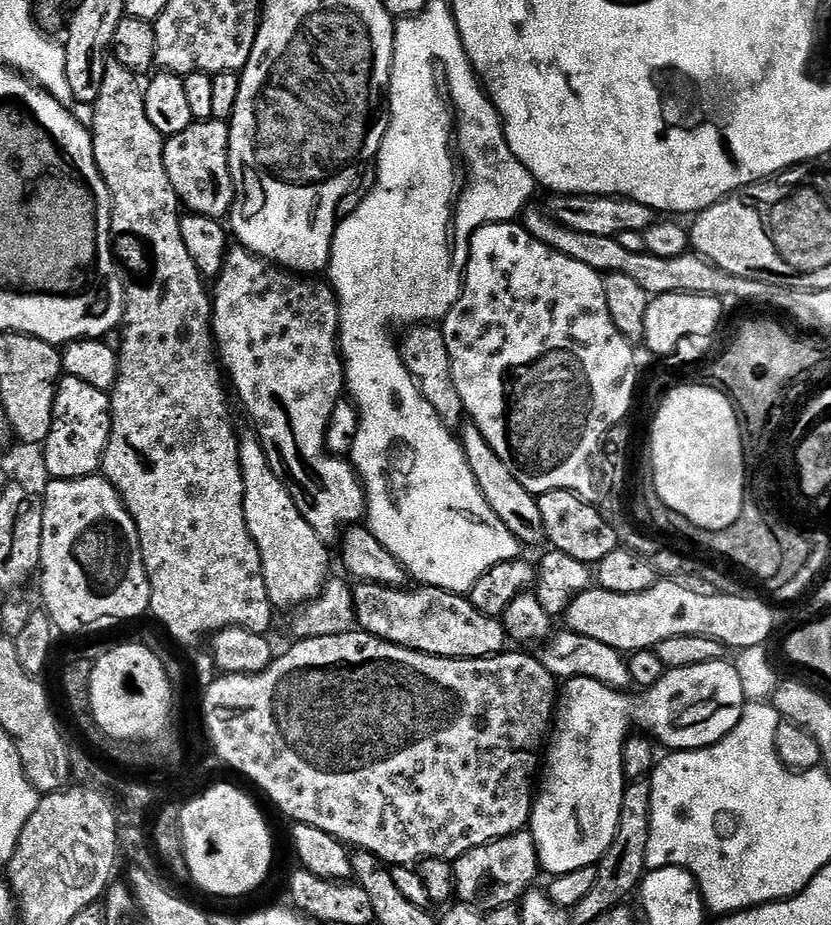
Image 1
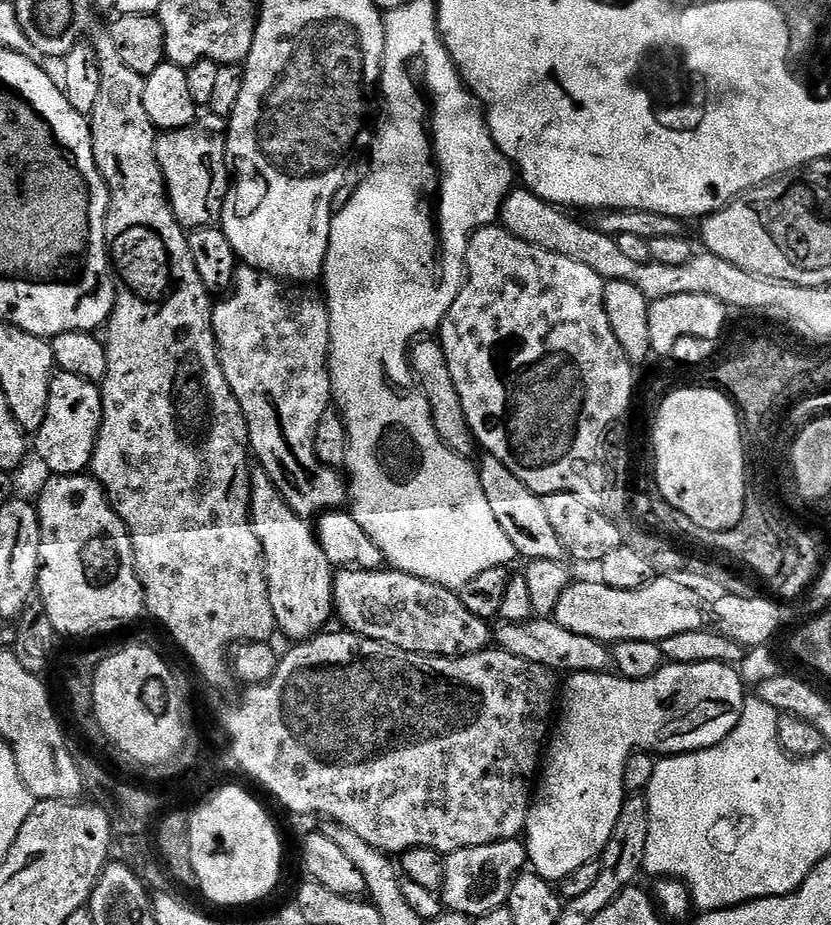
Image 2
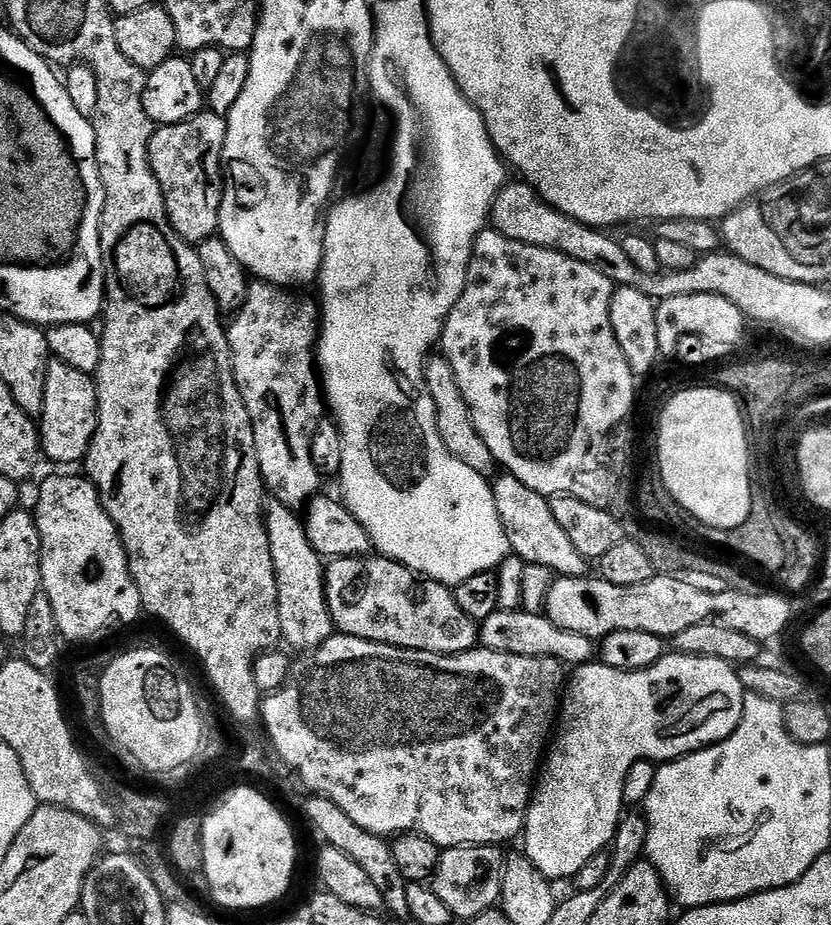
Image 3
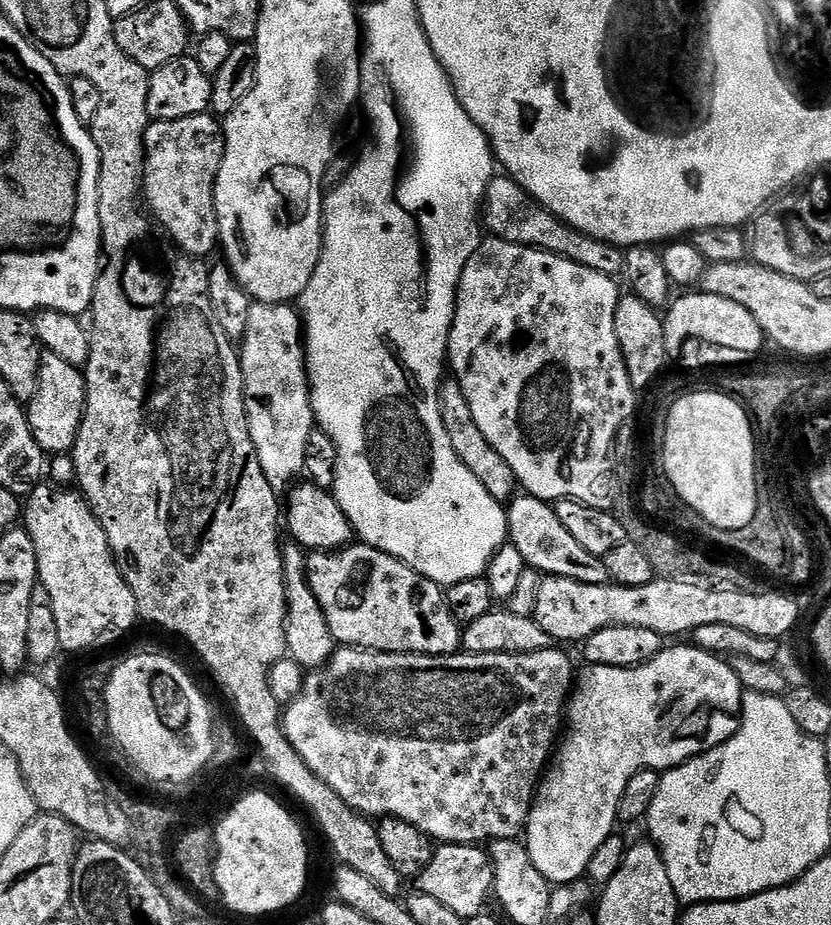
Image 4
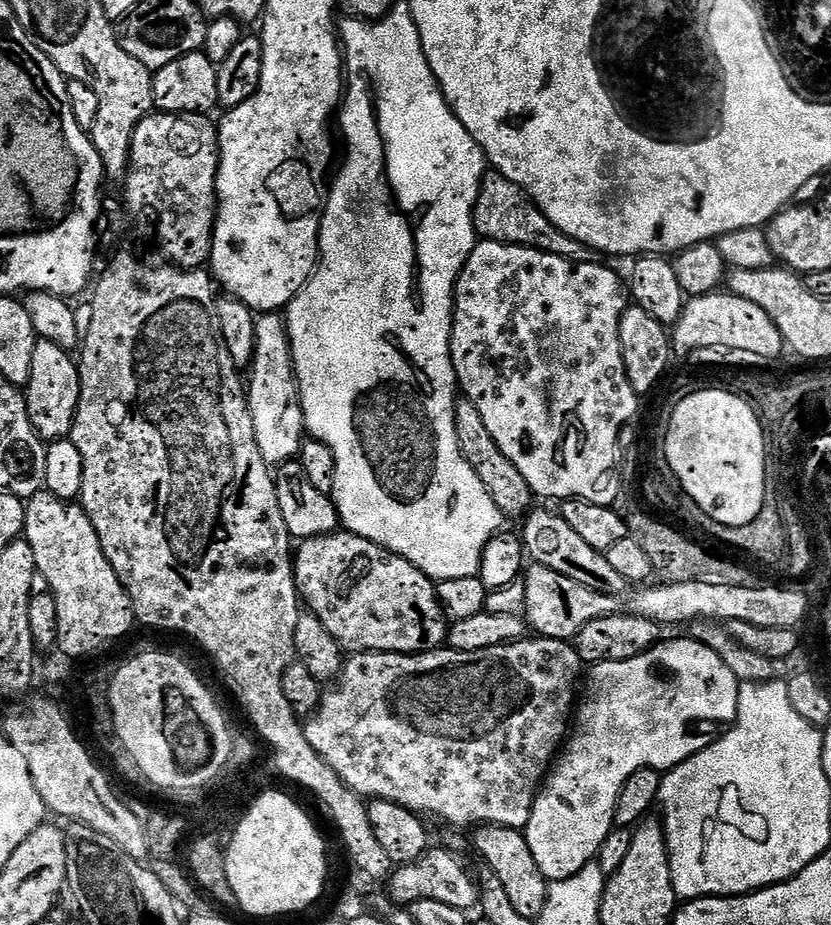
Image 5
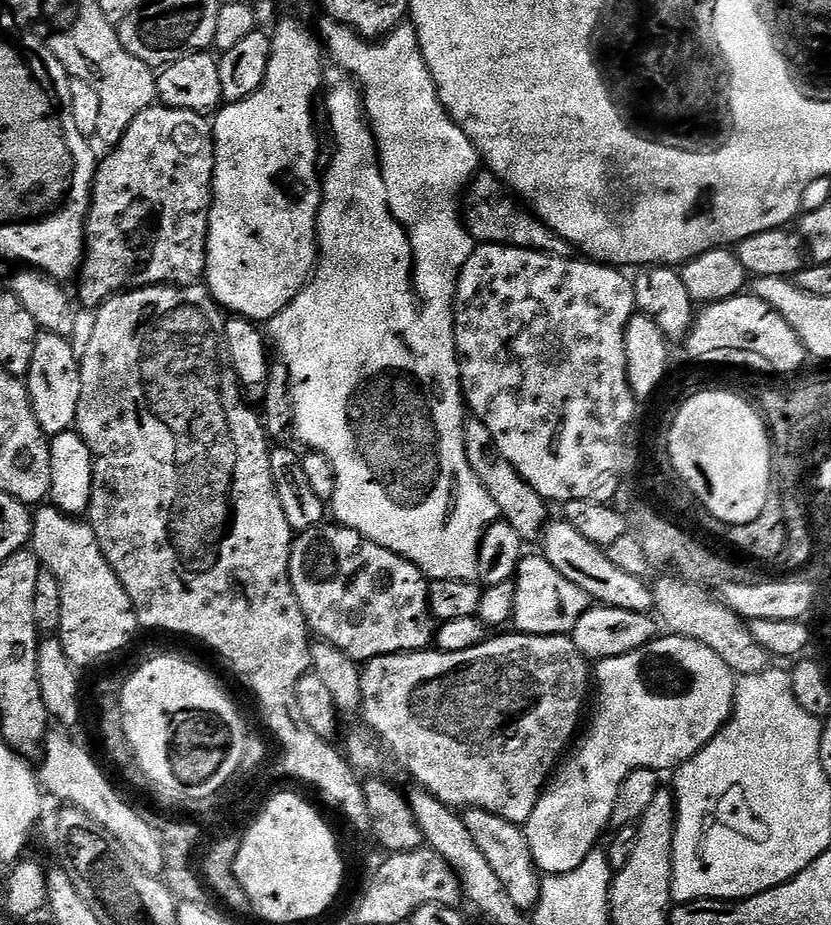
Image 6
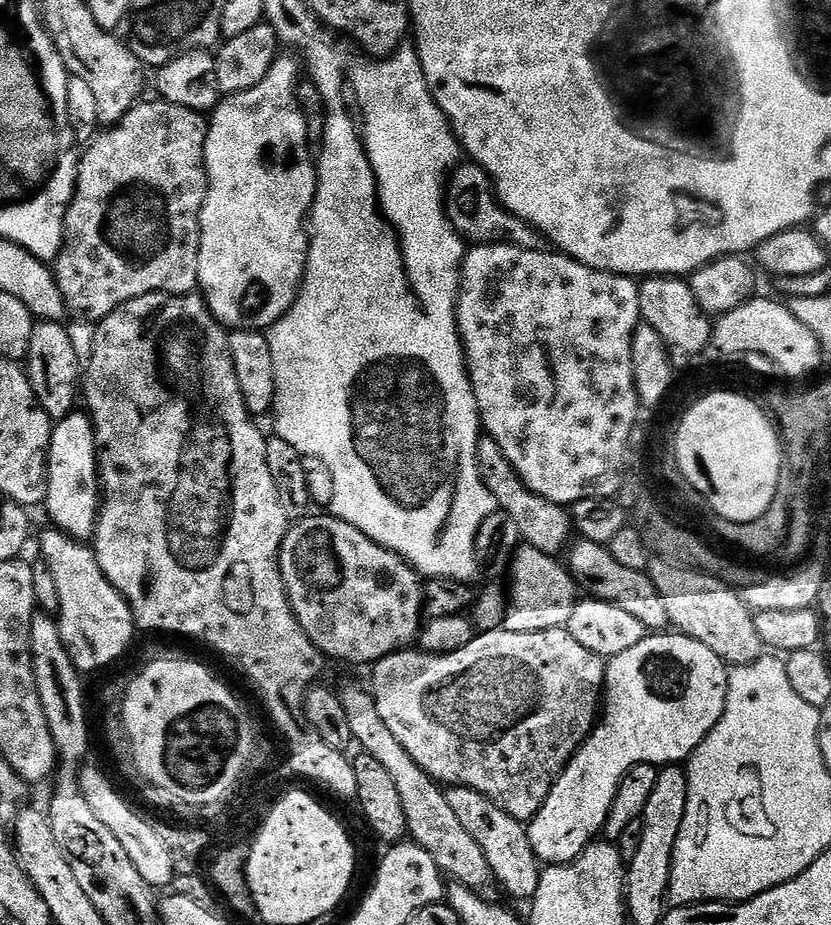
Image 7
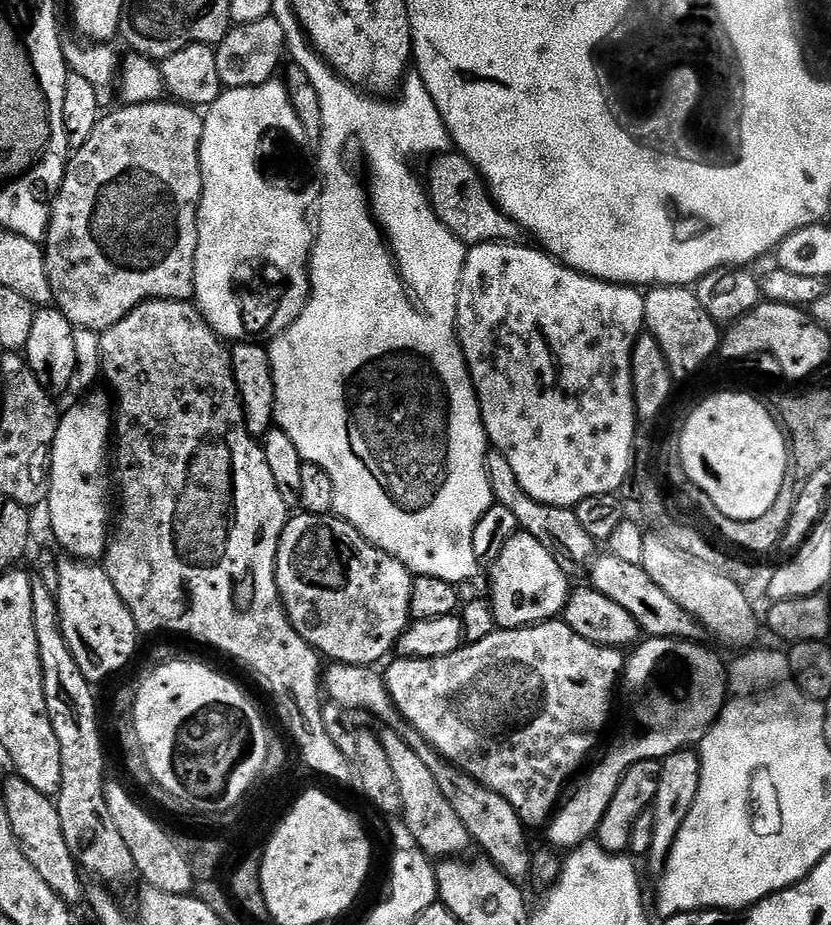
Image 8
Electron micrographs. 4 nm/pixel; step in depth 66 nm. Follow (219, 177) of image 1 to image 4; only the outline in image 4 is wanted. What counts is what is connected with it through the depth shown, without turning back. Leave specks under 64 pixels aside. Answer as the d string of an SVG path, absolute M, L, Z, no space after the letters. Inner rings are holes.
M205 114L202 116L191 116L190 118L178 118L177 120L153 120L149 123L148 129L144 131L144 182L142 185L142 196L146 201L146 208L154 217L155 223L160 224L168 231L168 236L173 245L179 248L181 252L185 252L187 256L197 258L208 258L212 251L217 251L218 241L220 239L220 227L216 221L216 179L218 178L218 170L222 166L222 158L224 157L224 133L222 124L215 115Z

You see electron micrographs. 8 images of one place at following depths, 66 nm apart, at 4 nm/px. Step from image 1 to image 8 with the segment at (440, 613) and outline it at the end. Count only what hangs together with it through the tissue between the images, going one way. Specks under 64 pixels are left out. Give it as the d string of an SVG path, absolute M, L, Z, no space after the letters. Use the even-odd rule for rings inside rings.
M335 514L296 515L289 519L282 530L276 559L280 601L284 604L294 630L298 630L308 645L329 661L338 664L379 665L379 660L395 649L398 638L408 629L412 614L410 590L413 573L409 572L405 564L398 562L398 558L374 547L353 524L346 523Z

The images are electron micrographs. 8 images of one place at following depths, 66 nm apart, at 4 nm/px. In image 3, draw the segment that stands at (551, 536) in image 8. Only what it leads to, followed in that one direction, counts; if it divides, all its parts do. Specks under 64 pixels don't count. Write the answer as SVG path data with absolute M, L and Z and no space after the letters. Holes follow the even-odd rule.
M436 354L425 364L424 376L428 382L430 398L434 398L438 434L442 438L446 450L450 450L450 454L454 454L454 458L458 458L458 462L466 462L466 466L470 466L470 470L475 470L485 478L495 477L498 472L496 459L494 454L490 454L490 446L486 446L486 442L482 442L482 434L478 434L478 430L474 426L470 406L464 400L462 386L458 386L454 366L450 366L450 362L444 355Z

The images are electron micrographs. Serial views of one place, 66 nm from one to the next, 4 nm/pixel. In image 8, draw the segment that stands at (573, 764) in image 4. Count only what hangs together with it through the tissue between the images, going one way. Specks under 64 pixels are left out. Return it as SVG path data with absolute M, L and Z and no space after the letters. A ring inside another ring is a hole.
M648 638L631 649L632 656L630 652L622 677L622 692L628 695L628 725L621 730L620 737L605 750L604 757L592 769L589 767L571 785L572 793L570 793L570 788L567 795L561 799L556 811L553 812L551 820L546 825L548 840L553 844L549 845L553 849L571 850L595 837L596 827L602 822L602 814L606 814L606 806L610 806L610 798L614 798L614 790L618 790L618 782L622 782L626 770L630 770L634 762L661 761L670 754L681 752L683 748L699 745L704 735L715 724L720 712L724 709L730 684L726 679L725 665L723 668L719 658L714 653L707 652L702 645L703 643L691 640Z

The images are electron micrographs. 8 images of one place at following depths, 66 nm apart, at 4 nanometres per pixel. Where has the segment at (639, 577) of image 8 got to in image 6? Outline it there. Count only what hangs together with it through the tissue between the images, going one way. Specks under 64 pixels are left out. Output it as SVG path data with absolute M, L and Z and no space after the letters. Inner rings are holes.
M567 522L549 523L542 533L542 555L562 574L562 578L570 578L574 586L586 590L586 594L597 605L618 610L630 610L631 612L651 613L654 608L652 588L647 579L639 580L634 574L626 574L620 567L610 562L605 549L594 546L574 530Z

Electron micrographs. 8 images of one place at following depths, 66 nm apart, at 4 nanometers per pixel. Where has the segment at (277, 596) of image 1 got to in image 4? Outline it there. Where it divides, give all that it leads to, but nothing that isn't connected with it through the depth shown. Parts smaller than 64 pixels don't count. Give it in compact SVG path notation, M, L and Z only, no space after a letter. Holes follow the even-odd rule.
M295 542L283 545L284 577L286 578L286 646L288 656L298 666L306 670L323 668L338 647L334 634L330 634L330 626L326 626L326 614L322 614L322 606L318 606L318 598L314 598L314 590L310 590L308 581L308 556L305 549Z

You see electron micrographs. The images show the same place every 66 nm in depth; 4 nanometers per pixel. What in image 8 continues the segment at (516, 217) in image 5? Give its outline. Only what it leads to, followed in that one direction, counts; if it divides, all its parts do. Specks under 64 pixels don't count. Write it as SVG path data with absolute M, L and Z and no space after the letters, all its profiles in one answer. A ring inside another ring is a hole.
M455 150L437 155L428 168L426 191L436 217L466 246L477 244L524 244L525 233L493 200L480 172Z

